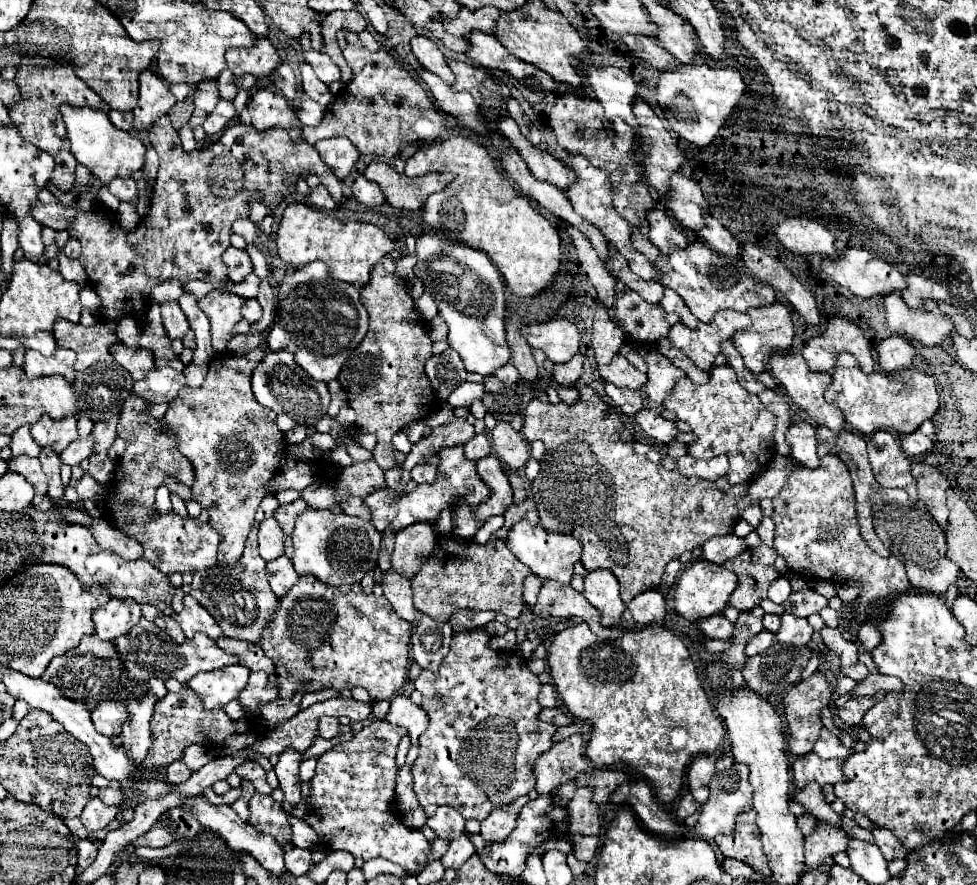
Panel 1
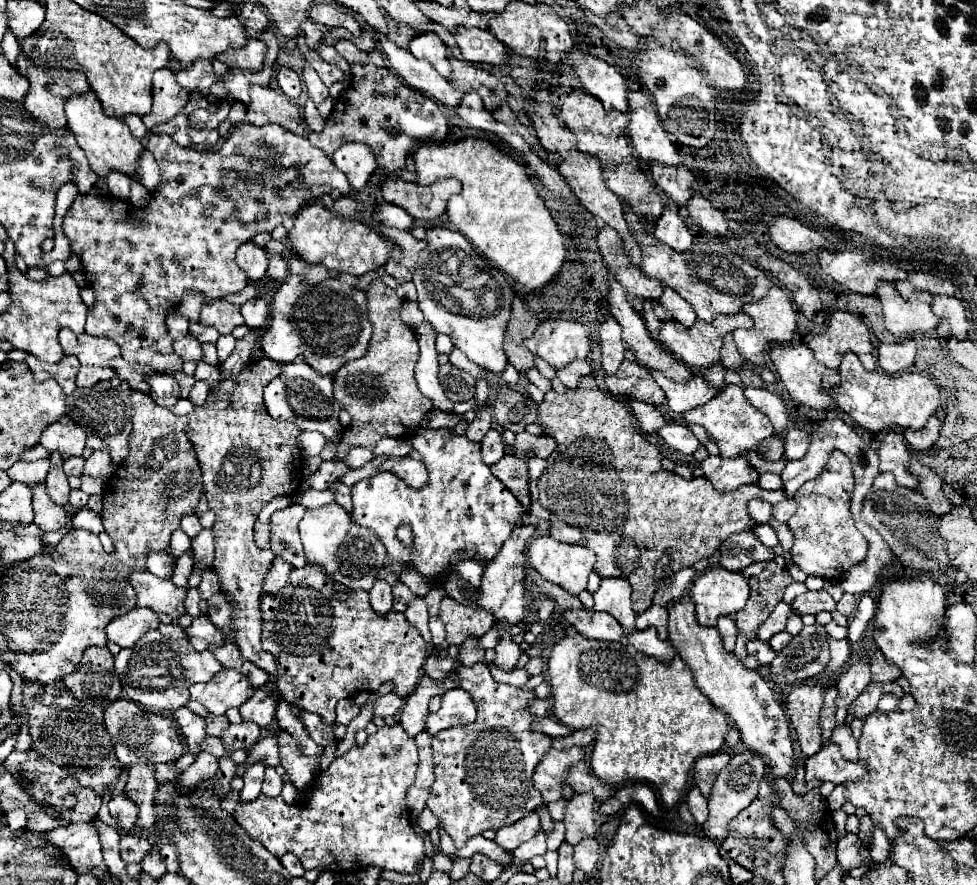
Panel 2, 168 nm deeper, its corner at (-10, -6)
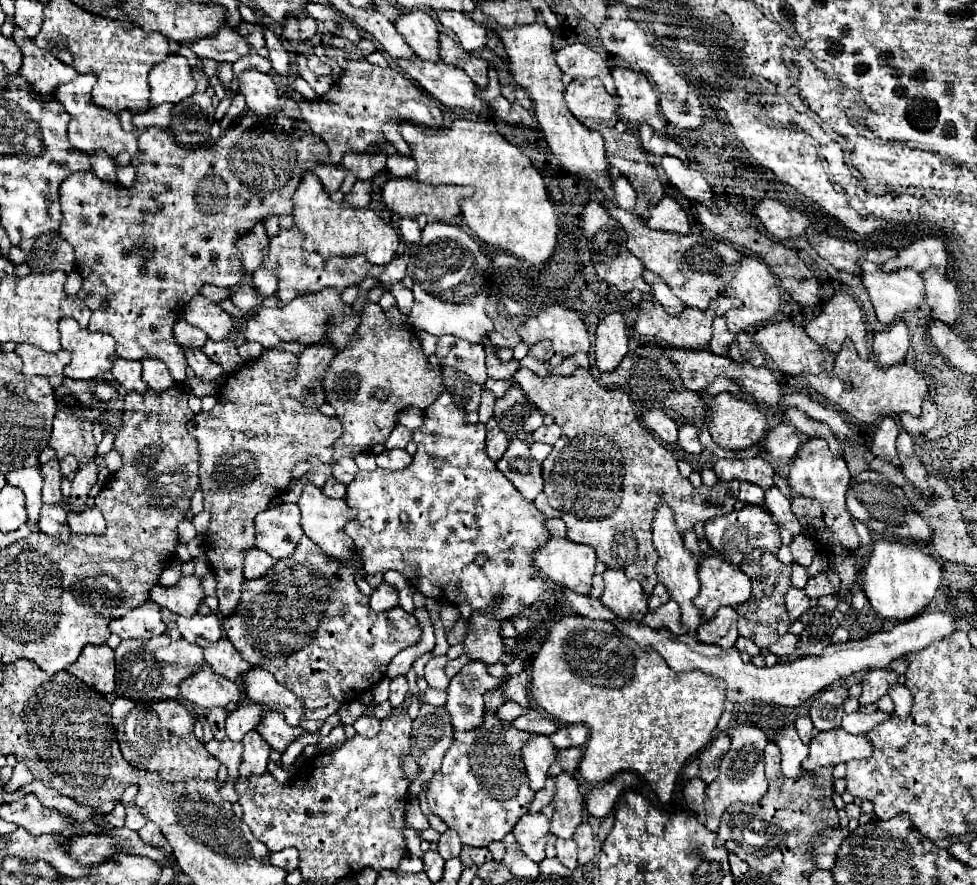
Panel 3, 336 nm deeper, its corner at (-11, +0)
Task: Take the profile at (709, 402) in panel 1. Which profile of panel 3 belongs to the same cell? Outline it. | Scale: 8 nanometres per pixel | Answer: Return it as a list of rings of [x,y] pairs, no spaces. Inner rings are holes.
[[[722,392],[708,400],[708,432],[712,434],[714,442],[724,450],[734,448],[750,448],[754,442],[766,438],[766,414],[758,408],[756,402],[746,402],[730,392]]]

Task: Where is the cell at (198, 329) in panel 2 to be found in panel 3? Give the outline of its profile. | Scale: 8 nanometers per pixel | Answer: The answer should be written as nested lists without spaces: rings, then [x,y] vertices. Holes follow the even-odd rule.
[[[180,318],[176,322],[176,326],[174,326],[174,338],[184,348],[202,348],[206,344],[206,340],[208,340],[208,334],[204,334],[196,326],[190,326],[186,320]]]

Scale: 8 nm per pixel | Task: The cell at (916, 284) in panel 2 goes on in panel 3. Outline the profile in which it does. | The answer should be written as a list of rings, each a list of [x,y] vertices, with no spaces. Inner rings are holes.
[[[922,238],[904,250],[898,252],[896,258],[888,260],[882,270],[894,272],[900,268],[912,268],[916,272],[926,272],[926,270],[936,270],[946,276],[948,272],[948,256],[944,250],[944,244],[938,238]]]

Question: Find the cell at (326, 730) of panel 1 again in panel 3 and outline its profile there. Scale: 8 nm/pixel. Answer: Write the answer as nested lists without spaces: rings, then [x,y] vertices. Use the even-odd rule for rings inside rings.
[[[252,668],[248,674],[244,674],[244,688],[252,702],[260,702],[270,710],[278,710],[286,716],[290,726],[300,726],[304,718],[304,704],[286,686],[278,684],[270,672]]]

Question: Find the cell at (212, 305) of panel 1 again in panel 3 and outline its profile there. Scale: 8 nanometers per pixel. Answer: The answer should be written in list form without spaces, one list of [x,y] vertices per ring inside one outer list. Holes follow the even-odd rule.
[[[202,294],[192,298],[192,302],[188,302],[184,310],[184,320],[204,330],[210,340],[224,340],[234,328],[234,318],[226,310],[222,310],[220,304],[208,300]]]

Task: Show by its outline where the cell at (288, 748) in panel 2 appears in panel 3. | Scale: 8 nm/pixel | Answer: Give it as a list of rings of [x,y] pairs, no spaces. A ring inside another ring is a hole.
[[[270,710],[268,714],[264,714],[260,726],[256,726],[256,730],[262,734],[262,738],[280,754],[284,754],[284,750],[290,746],[290,742],[296,738],[296,728],[288,726],[284,722],[284,714],[278,714],[274,710]]]

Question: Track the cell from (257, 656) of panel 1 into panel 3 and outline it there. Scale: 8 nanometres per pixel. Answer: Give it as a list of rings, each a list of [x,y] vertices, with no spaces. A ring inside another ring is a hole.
[[[200,638],[198,644],[204,648],[204,658],[216,670],[216,674],[220,674],[232,682],[240,682],[242,674],[252,670],[252,664],[248,664],[236,652],[236,648],[228,642],[228,638],[220,638],[218,642],[208,642],[208,640]]]

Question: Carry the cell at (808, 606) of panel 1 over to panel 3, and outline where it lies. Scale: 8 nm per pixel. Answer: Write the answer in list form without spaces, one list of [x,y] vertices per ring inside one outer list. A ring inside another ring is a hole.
[[[820,574],[820,576],[808,580],[808,584],[806,584],[808,598],[822,598],[828,594],[832,594],[832,588],[830,588],[830,582],[826,580],[826,574]]]

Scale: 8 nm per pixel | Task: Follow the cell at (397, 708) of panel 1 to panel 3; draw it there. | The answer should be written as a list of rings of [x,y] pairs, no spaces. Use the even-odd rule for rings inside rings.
[[[482,662],[466,664],[448,686],[446,710],[454,730],[472,730],[484,718],[482,696],[490,688],[498,688],[504,678],[492,678]]]

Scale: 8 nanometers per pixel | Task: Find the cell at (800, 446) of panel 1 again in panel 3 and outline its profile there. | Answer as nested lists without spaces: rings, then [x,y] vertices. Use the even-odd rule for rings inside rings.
[[[782,422],[776,428],[768,430],[766,438],[764,438],[764,448],[766,452],[770,452],[774,458],[782,458],[782,460],[792,460],[800,448],[800,440],[796,434],[796,428]]]

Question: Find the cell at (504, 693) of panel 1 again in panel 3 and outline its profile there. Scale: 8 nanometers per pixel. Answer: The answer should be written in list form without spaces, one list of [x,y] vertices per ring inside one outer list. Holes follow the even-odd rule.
[[[488,690],[484,694],[484,722],[482,726],[474,728],[474,730],[454,730],[454,742],[448,748],[444,760],[442,760],[442,768],[440,768],[440,776],[434,776],[432,782],[428,784],[428,792],[426,792],[426,800],[430,810],[440,816],[448,828],[454,828],[462,840],[462,844],[468,846],[488,846],[490,840],[502,840],[512,826],[520,820],[520,816],[524,812],[528,812],[532,800],[534,800],[534,790],[528,786],[528,776],[526,776],[526,768],[524,768],[524,760],[522,760],[522,748],[524,744],[532,738],[530,732],[522,732],[518,728],[512,726],[512,722],[500,720],[496,710],[500,706],[504,706],[508,702],[504,690]]]

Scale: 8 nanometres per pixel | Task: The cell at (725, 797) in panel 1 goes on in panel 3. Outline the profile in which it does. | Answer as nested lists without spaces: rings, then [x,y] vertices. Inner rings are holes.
[[[740,726],[740,728],[732,730],[732,746],[720,762],[720,774],[712,784],[706,786],[706,800],[704,800],[706,802],[706,828],[710,832],[718,830],[720,816],[724,814],[724,810],[730,804],[734,804],[734,802],[754,804],[756,800],[760,800],[766,794],[766,790],[768,790],[768,782],[764,776],[766,742],[768,742],[766,734],[756,726]]]

